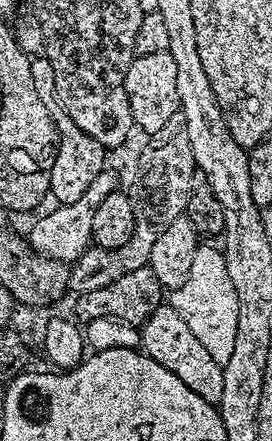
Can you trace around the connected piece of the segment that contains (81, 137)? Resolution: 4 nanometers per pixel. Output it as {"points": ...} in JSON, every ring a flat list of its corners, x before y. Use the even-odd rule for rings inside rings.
{"points":[[36,56,32,60,30,75,34,78,34,91,38,94,38,98,42,98,42,102,50,110,52,121,56,124,58,143,56,161,50,174,50,190,60,204,76,202,90,188,94,178,97,178,98,174,106,168,106,162,104,162,106,150,98,142,94,142,94,138,86,134,86,130,78,130,78,126,74,126,74,118,70,118,70,114,66,114,60,107,56,99,54,70,45,56]]}

